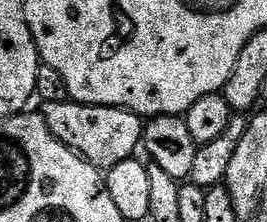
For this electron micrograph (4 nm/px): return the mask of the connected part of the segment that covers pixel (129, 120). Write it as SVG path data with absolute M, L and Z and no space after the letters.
M69 99L62 103L43 102L42 116L61 143L101 171L118 167L118 163L123 161L133 160L144 140L145 122L129 109L115 109L109 105L81 105Z

